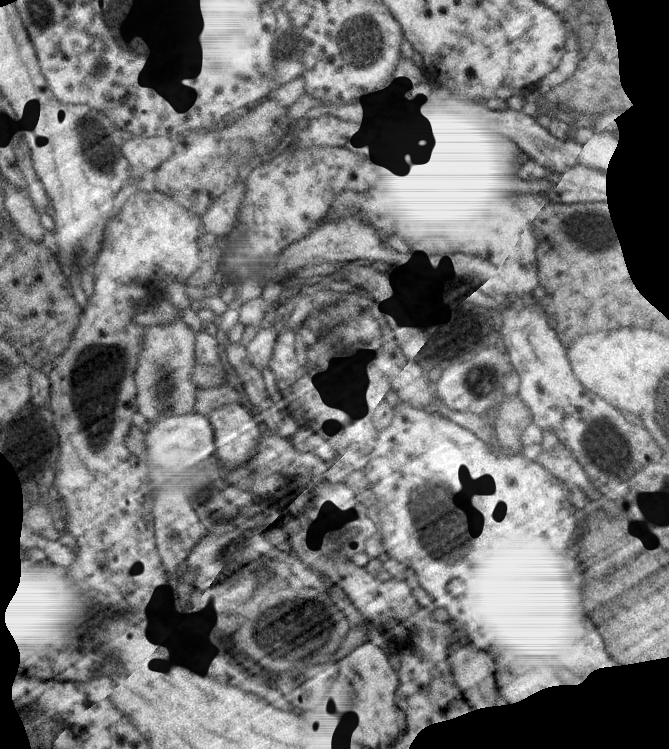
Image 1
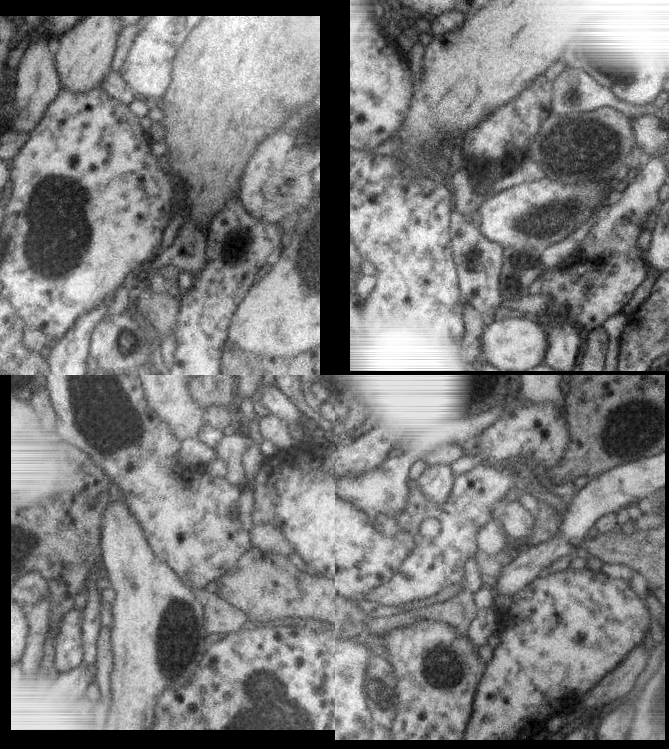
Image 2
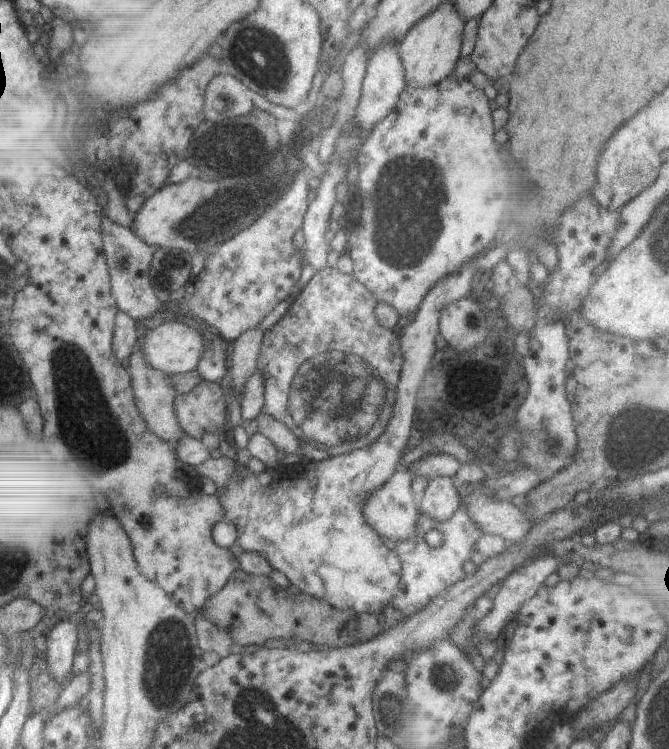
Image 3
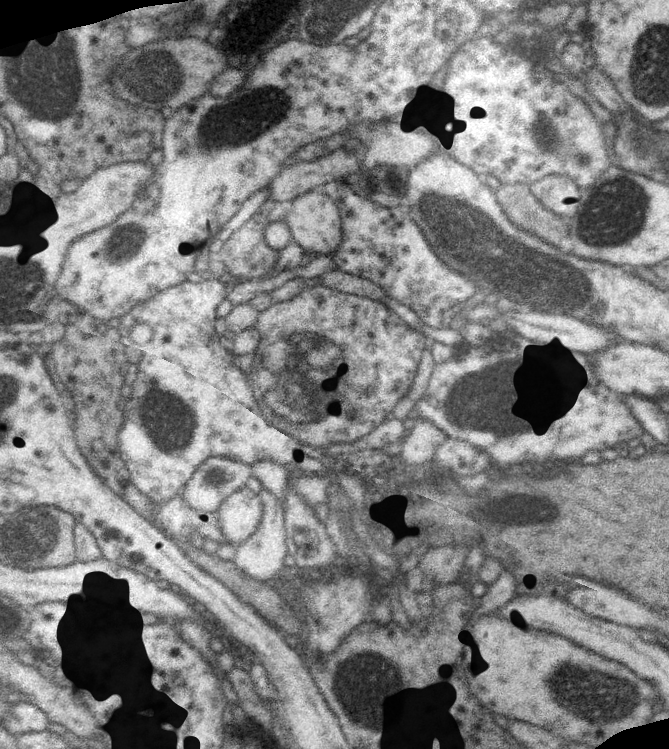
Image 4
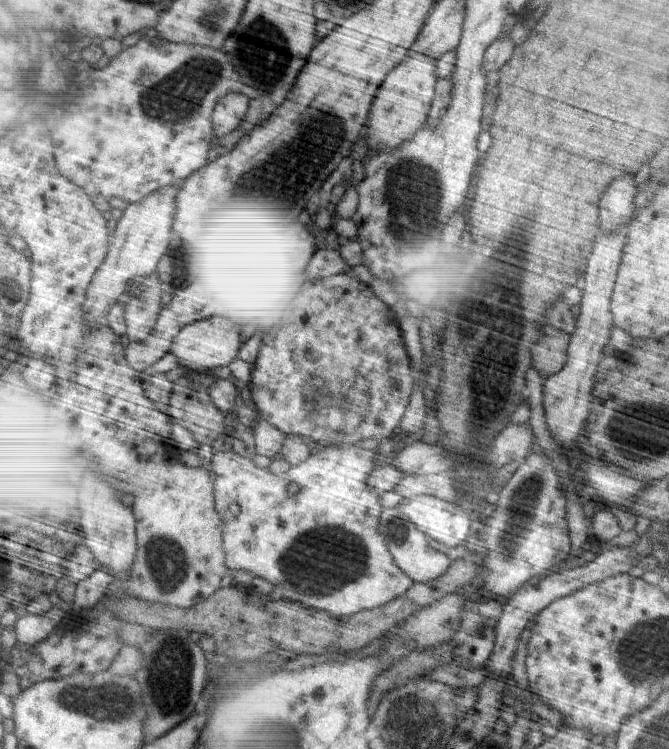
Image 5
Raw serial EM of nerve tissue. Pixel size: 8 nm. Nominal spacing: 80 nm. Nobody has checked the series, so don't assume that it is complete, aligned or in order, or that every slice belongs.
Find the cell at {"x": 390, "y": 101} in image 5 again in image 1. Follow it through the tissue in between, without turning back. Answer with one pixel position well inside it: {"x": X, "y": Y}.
{"x": 531, "y": 687}

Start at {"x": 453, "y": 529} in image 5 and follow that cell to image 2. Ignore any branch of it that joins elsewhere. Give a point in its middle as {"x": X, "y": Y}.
{"x": 436, "y": 482}

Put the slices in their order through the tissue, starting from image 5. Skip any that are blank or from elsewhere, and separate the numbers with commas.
5, 4, 3, 2, 1

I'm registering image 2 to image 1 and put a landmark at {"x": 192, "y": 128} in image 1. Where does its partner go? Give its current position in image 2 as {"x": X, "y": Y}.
{"x": 272, "y": 625}

